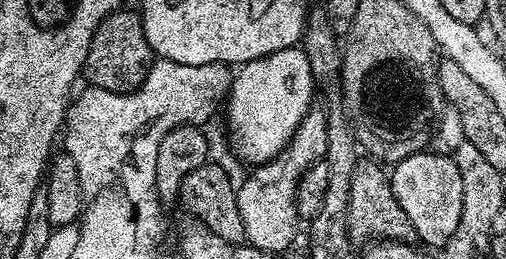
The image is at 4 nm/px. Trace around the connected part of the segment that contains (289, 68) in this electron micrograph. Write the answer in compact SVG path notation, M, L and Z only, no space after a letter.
M300 48L267 54L253 62L243 63L235 71L232 88L226 95L227 133L231 149L240 161L245 164L269 163L284 152L300 121L313 105L312 86L310 60Z

